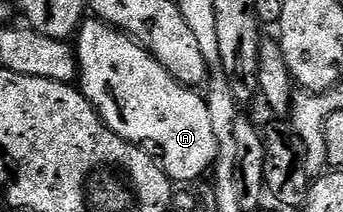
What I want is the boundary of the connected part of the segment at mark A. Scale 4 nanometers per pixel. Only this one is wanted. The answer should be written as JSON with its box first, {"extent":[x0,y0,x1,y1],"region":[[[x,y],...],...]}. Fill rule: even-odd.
{"extent":[76,17,218,185],"region":[[[90,17],[78,28],[76,36],[76,54],[78,56],[78,77],[80,90],[86,100],[97,109],[98,115],[120,137],[130,143],[136,143],[153,153],[161,163],[166,176],[178,185],[190,185],[202,174],[209,172],[218,161],[218,142],[212,129],[212,120],[208,117],[208,105],[205,98],[195,88],[186,87],[146,48],[140,46],[124,31],[111,27],[97,17]]]}

